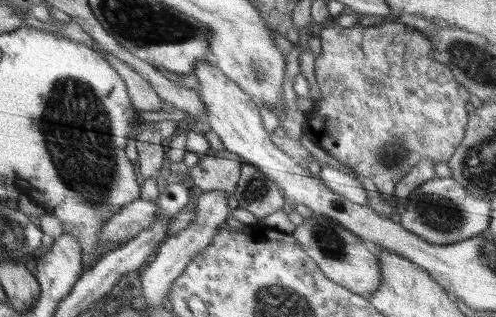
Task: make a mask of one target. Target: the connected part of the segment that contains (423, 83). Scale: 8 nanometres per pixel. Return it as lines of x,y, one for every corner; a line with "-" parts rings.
383,22
381,26
359,26
355,25
351,28
345,28
343,26
335,26
335,25
328,25
328,27
320,27
319,31
319,38
322,41
322,53
318,55
314,59
314,65
315,65
315,77
316,81
318,82
318,87
320,87
320,95
322,95
322,98
319,99
319,102
317,103
316,108
312,108
311,111
308,111
305,115
306,121
302,125
302,131
303,134
312,141
312,143
316,143
320,149
324,149
328,155
331,155
334,157
334,159
337,159
340,163
343,165
349,166
356,174
364,175
364,177
368,177
374,185
377,187
377,191
380,192
382,195
392,194
395,190
395,185
404,177
417,163
420,163
423,159
429,159
430,161
433,161
436,163
446,163
450,158
451,155
455,152
455,149
461,144
461,141
463,140
464,134
466,133
467,123
469,114
466,110
466,103
468,103
470,99
470,93
469,91
463,86
460,85
460,82
455,79
453,76
453,73
451,69
448,69
442,62
436,61
432,54
434,54
434,47
428,43
429,39
420,32
417,32
416,30
413,30
412,28
408,29
404,24
401,24
400,22
396,22
394,24
391,24
390,22

